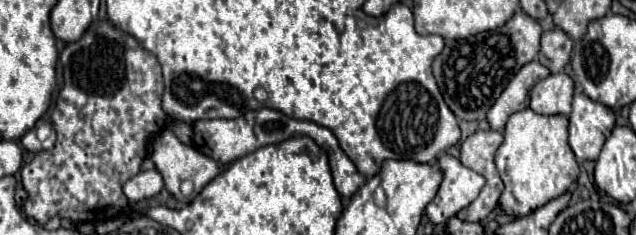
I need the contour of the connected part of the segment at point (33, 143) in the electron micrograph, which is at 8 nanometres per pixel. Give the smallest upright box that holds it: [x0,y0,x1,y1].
[21,127,55,153]

